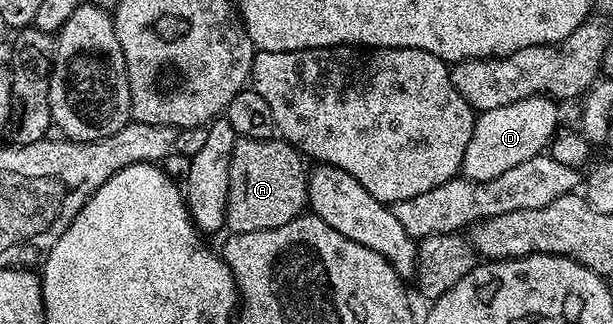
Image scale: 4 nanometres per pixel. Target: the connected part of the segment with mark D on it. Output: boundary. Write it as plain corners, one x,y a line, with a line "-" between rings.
541,95
520,99
506,107
483,110
474,123
474,135
470,135
470,147
466,147
460,173
469,181
489,181
498,179
510,167
518,167
518,163
526,163
526,159
541,156
561,124
559,108
553,98

